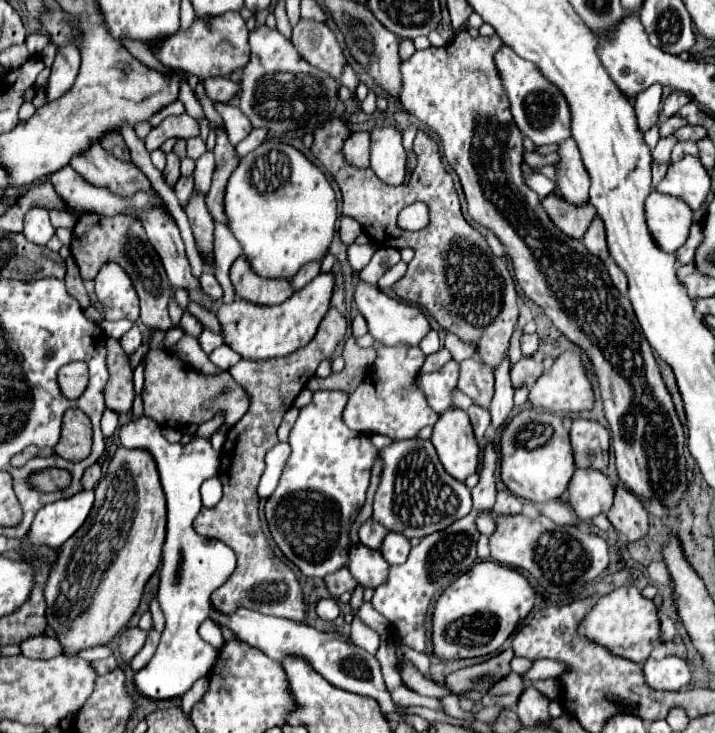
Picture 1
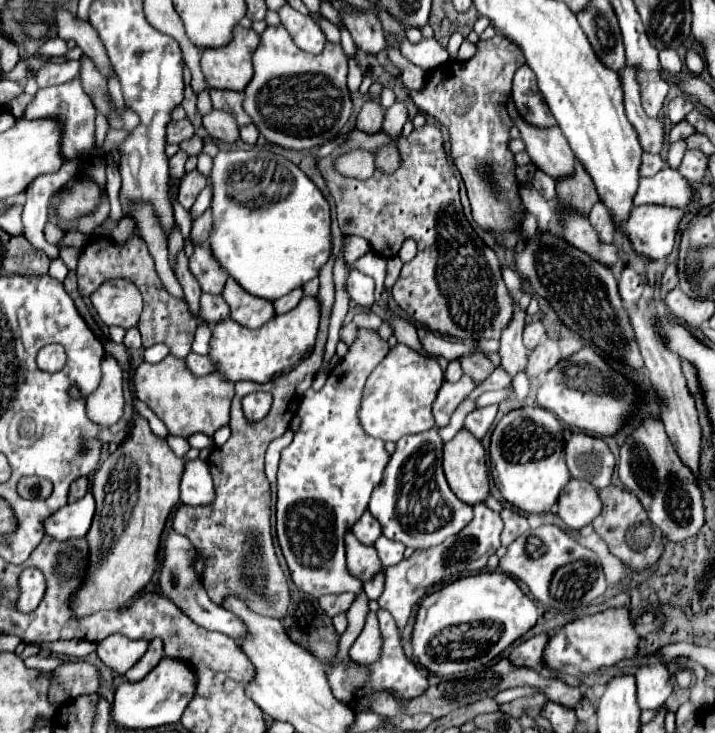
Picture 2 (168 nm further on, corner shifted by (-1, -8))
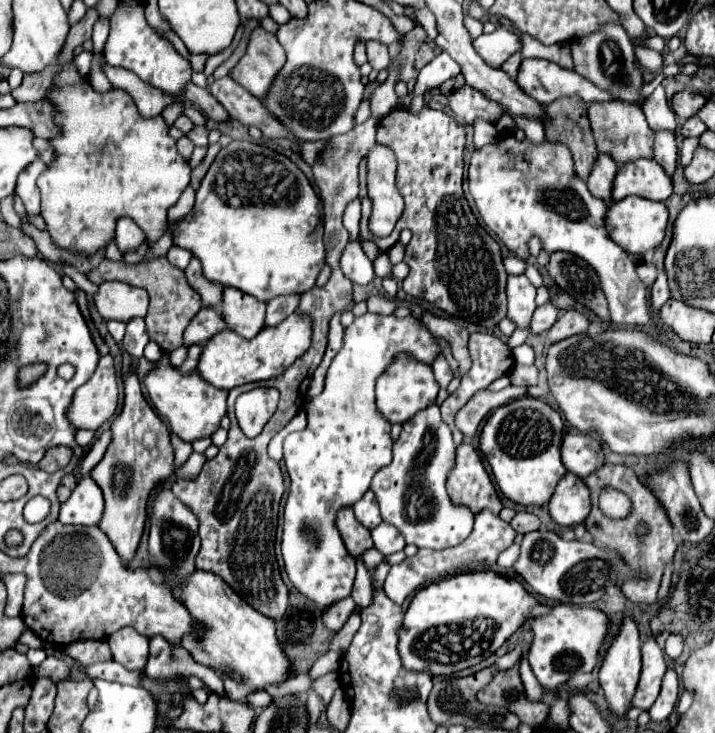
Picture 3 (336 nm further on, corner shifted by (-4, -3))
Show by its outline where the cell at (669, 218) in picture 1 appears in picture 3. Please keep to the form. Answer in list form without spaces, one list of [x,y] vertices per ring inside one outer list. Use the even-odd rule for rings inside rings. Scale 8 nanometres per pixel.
[[[629,195],[621,201],[613,201],[607,207],[605,229],[607,229],[607,235],[617,245],[621,245],[627,253],[645,253],[649,249],[655,249],[663,241],[665,229],[667,229],[667,217],[669,217],[669,213],[663,203]]]

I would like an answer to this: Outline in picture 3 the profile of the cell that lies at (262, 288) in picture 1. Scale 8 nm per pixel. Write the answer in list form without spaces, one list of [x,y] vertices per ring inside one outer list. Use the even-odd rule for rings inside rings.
[[[225,287],[221,315],[231,331],[251,339],[263,329],[265,303],[257,303],[251,295],[245,295],[235,287]]]

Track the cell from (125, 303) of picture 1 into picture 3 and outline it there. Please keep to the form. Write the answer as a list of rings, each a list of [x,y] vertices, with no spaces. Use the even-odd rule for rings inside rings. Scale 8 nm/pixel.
[[[105,281],[95,295],[97,311],[105,321],[115,319],[127,323],[133,317],[145,317],[149,295],[141,287],[133,287],[123,281]]]

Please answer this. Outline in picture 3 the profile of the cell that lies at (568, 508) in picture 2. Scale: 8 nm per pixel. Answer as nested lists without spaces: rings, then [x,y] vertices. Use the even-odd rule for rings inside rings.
[[[565,473],[549,499],[551,519],[561,527],[573,527],[585,521],[589,507],[589,489],[585,487],[585,483],[581,483],[577,475]]]

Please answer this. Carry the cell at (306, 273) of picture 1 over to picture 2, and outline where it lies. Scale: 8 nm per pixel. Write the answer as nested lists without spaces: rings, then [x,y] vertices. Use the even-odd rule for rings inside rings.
[[[296,288],[294,292],[290,292],[290,294],[286,294],[286,296],[282,296],[282,298],[278,298],[278,300],[274,300],[274,308],[276,308],[276,314],[284,314],[284,312],[288,312],[288,310],[292,310],[298,302],[300,302],[300,298],[304,296],[304,292],[302,292],[302,288]]]

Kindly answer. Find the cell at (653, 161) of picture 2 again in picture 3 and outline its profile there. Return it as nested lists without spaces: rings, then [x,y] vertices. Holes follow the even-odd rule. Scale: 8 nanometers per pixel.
[[[593,101],[587,109],[587,117],[591,121],[597,151],[611,155],[617,165],[629,163],[639,157],[653,159],[655,137],[653,137],[653,129],[645,121],[641,107],[633,107],[631,103],[615,103],[615,101]]]

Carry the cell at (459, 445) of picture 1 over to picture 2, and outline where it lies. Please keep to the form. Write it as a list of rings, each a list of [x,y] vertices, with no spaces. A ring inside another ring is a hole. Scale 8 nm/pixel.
[[[466,428],[444,444],[444,474],[452,492],[466,504],[474,506],[488,496],[486,452]]]

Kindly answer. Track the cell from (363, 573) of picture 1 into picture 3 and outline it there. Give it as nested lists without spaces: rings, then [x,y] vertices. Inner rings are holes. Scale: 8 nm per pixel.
[[[343,507],[339,509],[337,513],[337,529],[341,533],[341,539],[347,547],[347,551],[353,555],[353,557],[359,557],[363,555],[363,551],[371,549],[373,547],[373,539],[371,539],[371,531],[365,529],[353,515],[353,509],[351,507]]]

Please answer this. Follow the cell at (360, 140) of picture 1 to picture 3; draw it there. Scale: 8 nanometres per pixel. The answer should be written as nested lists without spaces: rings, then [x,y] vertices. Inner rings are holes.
[[[399,67],[389,69],[389,77],[385,83],[381,83],[379,87],[375,87],[373,97],[371,97],[371,117],[373,119],[381,119],[385,115],[389,115],[395,107],[399,97],[395,95],[395,85],[399,81]]]

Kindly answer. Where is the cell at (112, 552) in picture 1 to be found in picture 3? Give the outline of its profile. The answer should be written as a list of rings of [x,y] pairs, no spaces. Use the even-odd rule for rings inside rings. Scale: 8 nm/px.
[[[135,371],[123,375],[125,383],[125,401],[121,413],[111,421],[111,443],[105,451],[101,463],[89,473],[97,485],[101,485],[105,495],[105,511],[99,527],[111,539],[113,547],[119,551],[125,565],[135,555],[139,545],[143,525],[145,525],[145,507],[151,491],[167,477],[173,475],[173,447],[169,443],[169,429],[145,401],[141,383]]]

